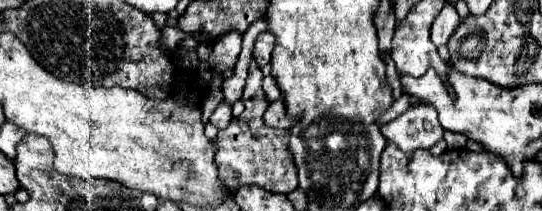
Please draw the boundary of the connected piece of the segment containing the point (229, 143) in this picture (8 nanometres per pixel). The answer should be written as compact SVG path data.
M250 64L248 78L244 84L244 94L242 94L246 108L238 118L232 118L232 122L224 130L218 132L216 166L218 166L220 180L232 190L236 190L238 186L254 184L268 192L288 194L298 188L296 164L292 160L292 154L290 154L290 148L286 142L290 132L264 126L264 112L270 102L266 100L266 94L262 90L262 78L264 76L262 76L262 70L258 68L258 64Z

